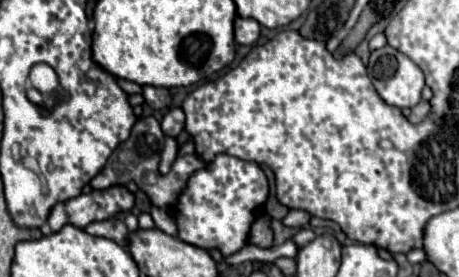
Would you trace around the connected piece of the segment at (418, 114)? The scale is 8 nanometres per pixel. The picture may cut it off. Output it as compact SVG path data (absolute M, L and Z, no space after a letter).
M420 102L418 106L412 108L412 114L408 116L408 120L410 120L412 124L418 124L418 122L422 122L422 120L428 116L428 112L430 112L430 104L428 104L428 102Z

